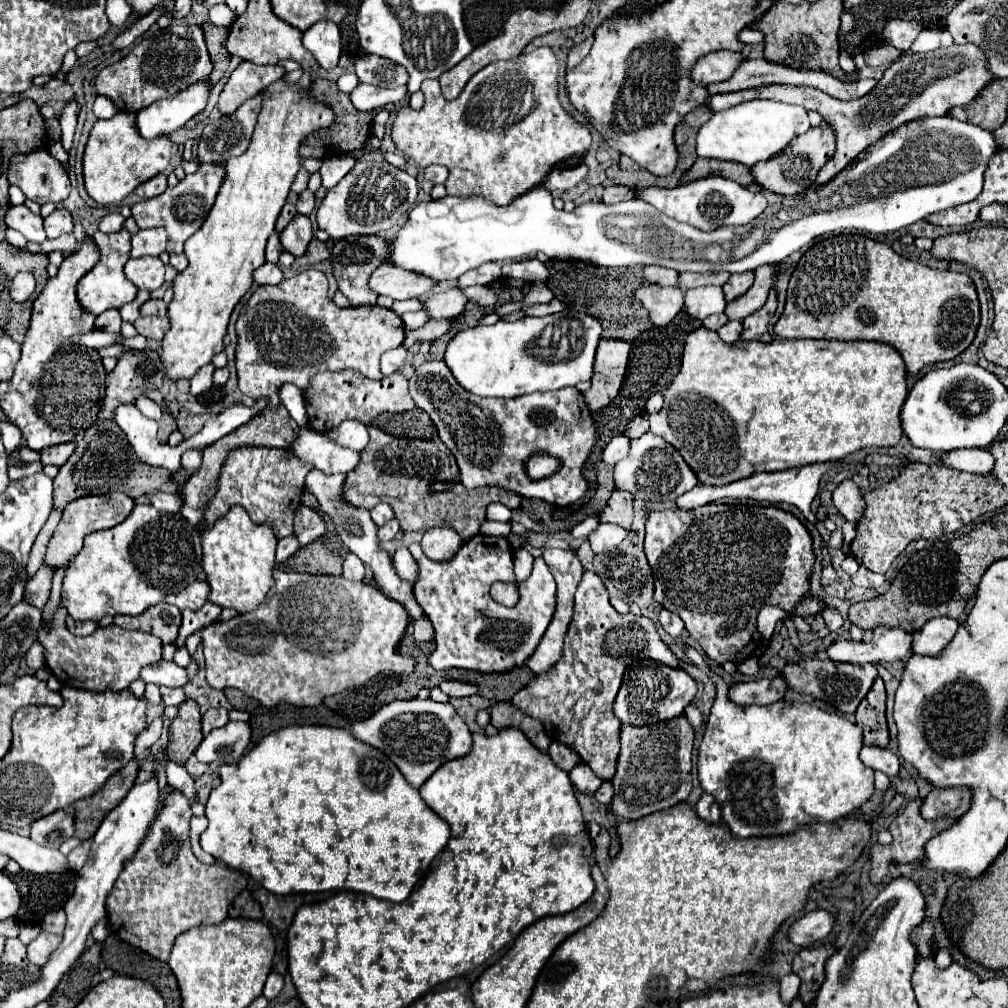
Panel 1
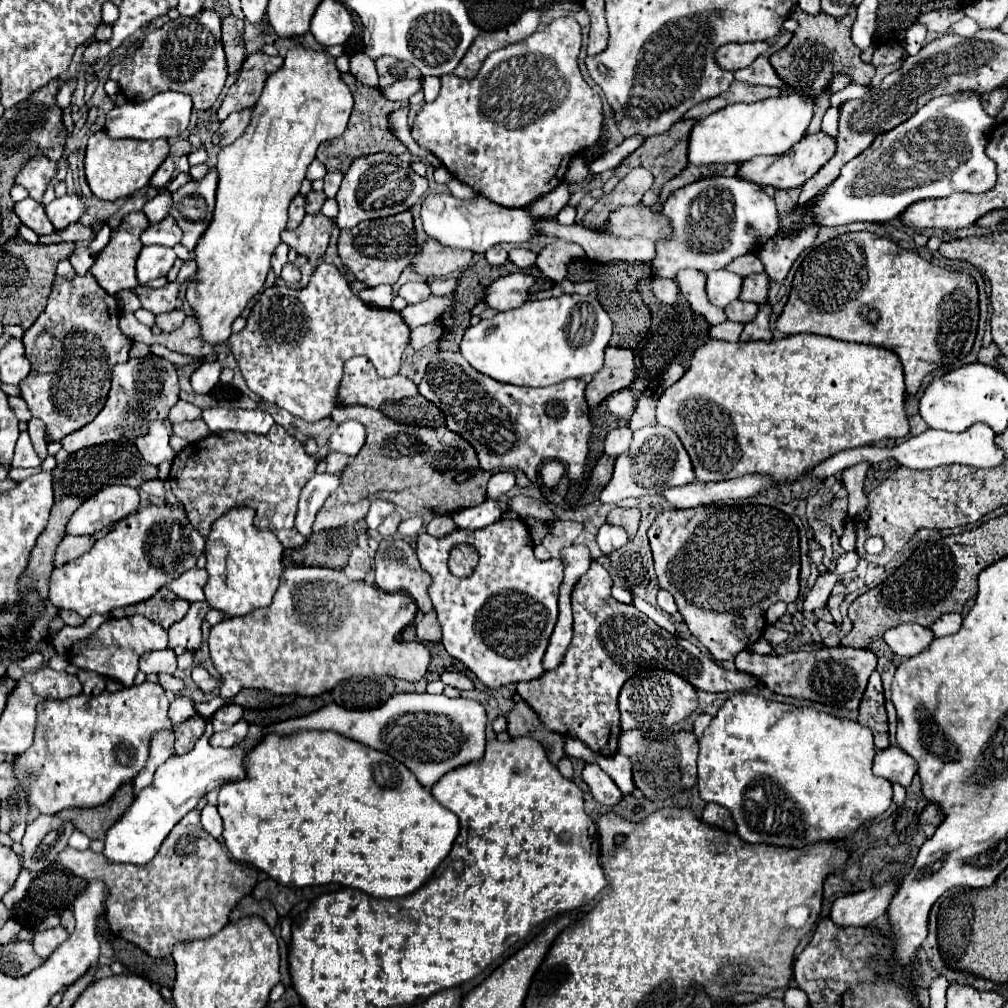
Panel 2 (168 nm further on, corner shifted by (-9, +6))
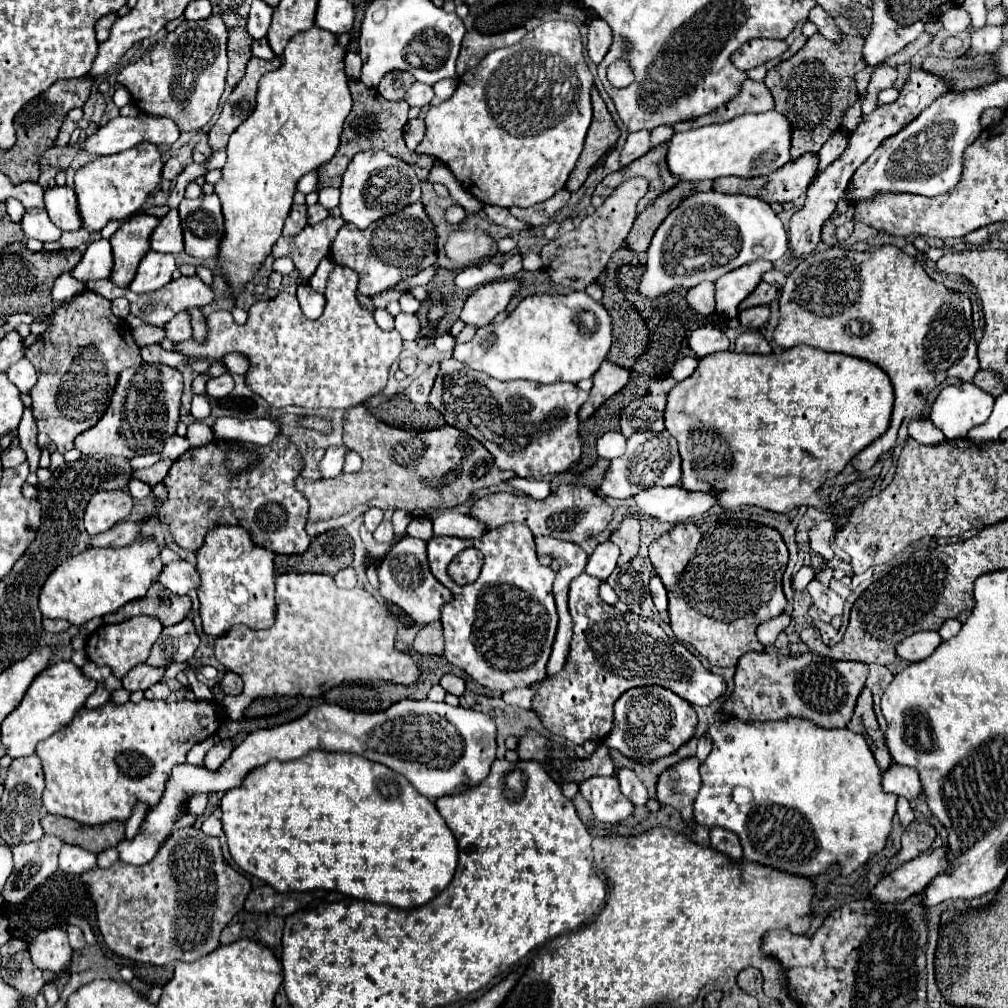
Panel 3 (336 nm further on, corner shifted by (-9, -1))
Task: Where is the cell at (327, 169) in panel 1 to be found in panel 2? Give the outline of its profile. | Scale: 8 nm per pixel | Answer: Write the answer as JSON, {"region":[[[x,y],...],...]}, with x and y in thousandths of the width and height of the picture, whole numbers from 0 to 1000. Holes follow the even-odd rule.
{"region":[[[325,171],[325,173],[321,175],[321,192],[323,192],[325,196],[331,196],[331,194],[333,194],[339,177],[341,177],[341,175],[335,173],[335,171]]]}

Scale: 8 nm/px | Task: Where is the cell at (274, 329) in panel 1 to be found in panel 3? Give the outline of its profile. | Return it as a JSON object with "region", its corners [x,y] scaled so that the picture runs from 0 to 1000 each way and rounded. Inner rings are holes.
{"region":[[[333,263],[325,275],[321,311],[313,318],[308,318],[302,314],[294,293],[278,289],[272,297],[252,301],[246,309],[246,318],[242,322],[234,322],[230,318],[230,311],[228,311],[228,307],[234,301],[230,299],[228,293],[222,293],[222,289],[226,289],[222,277],[218,273],[212,273],[210,281],[212,301],[206,301],[198,307],[200,313],[204,313],[204,326],[206,326],[202,338],[188,334],[187,338],[175,340],[173,348],[181,350],[187,356],[206,356],[206,358],[214,358],[216,354],[220,354],[224,350],[242,352],[248,358],[248,364],[242,372],[244,382],[254,392],[258,392],[266,402],[276,404],[276,406],[288,404],[288,402],[302,404],[302,406],[317,406],[317,404],[345,406],[345,404],[357,402],[363,394],[377,390],[383,384],[385,368],[387,368],[389,360],[395,358],[395,354],[401,346],[401,338],[395,332],[395,328],[379,328],[371,320],[369,313],[361,305],[357,305],[357,301],[353,297],[353,283],[355,283],[355,273],[345,265]]]}

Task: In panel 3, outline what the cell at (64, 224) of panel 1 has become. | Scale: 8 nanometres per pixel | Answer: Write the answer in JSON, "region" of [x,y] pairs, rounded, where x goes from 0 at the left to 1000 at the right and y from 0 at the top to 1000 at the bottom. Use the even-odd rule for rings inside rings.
{"region":[[[52,186],[44,191],[46,209],[56,225],[62,229],[73,229],[81,225],[81,215],[77,209],[75,191],[67,186]]]}

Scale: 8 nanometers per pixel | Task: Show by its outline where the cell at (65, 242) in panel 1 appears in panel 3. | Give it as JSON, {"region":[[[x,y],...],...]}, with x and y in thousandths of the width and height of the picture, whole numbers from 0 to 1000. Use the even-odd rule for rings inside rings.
{"region":[[[75,227],[75,229],[65,229],[56,241],[44,241],[44,249],[60,249],[60,247],[77,247],[89,241],[89,231],[87,227]]]}

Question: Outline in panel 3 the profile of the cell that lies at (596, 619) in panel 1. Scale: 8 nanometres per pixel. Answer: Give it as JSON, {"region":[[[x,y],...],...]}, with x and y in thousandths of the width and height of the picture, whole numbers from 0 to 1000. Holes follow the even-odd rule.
{"region":[[[577,568],[565,578],[565,610],[569,616],[569,632],[565,638],[563,656],[554,670],[542,672],[540,676],[528,680],[528,684],[532,686],[528,693],[528,705],[532,705],[544,727],[556,729],[571,739],[579,739],[581,735],[599,735],[609,717],[611,693],[619,686],[635,680],[661,682],[681,693],[685,699],[704,699],[720,688],[718,672],[708,670],[704,664],[700,664],[694,654],[687,650],[675,636],[663,632],[651,616],[639,614],[629,608],[615,608],[611,602],[599,598],[593,586],[595,578],[595,574],[587,574],[587,570],[583,568]]]}

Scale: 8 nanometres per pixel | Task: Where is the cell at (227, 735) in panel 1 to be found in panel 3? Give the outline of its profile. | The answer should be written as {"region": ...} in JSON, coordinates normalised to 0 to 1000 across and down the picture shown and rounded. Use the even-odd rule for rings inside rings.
{"region":[[[220,735],[220,737],[216,737],[216,739],[212,739],[206,747],[204,747],[204,753],[202,753],[202,759],[206,761],[206,763],[216,763],[218,761],[218,757],[222,757],[224,753],[226,753],[226,749],[230,747],[230,735]]]}

